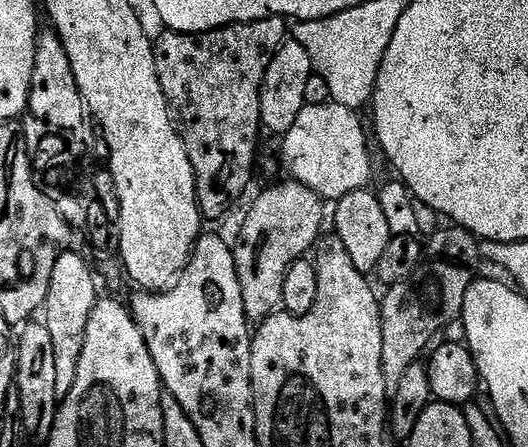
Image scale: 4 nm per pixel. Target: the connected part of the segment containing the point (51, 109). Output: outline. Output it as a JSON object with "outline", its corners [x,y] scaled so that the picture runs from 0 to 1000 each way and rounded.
{"outline":[[[78,69],[68,85],[64,161],[57,183],[51,239],[57,257],[42,277],[53,313],[80,309],[83,298],[136,300],[136,295],[152,295],[159,286],[159,260],[163,262],[163,235],[148,201],[148,183],[140,174],[133,130],[104,69],[89,69]]]}

